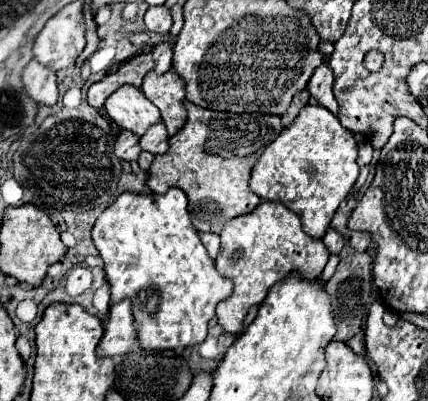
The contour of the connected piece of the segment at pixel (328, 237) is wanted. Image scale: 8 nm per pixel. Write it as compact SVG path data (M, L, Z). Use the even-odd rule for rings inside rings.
M328 227L328 231L322 237L322 241L324 241L324 245L328 247L330 253L338 253L344 247L344 237L336 229L332 229L332 227Z

